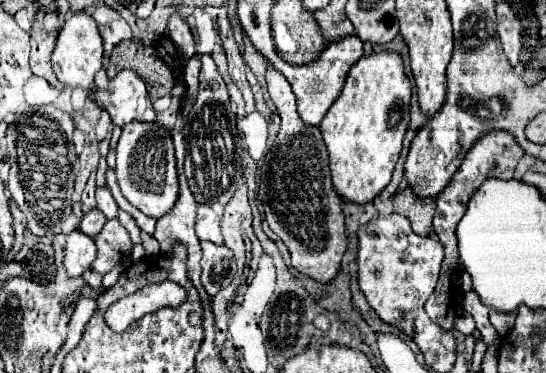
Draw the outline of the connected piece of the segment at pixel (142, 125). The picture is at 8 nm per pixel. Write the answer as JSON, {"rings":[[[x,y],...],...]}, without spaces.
{"rings":[[[133,121],[123,127],[121,139],[115,151],[117,151],[117,167],[115,167],[117,181],[121,185],[121,193],[125,195],[125,199],[145,215],[155,219],[171,211],[179,195],[171,133],[157,123]]]}

